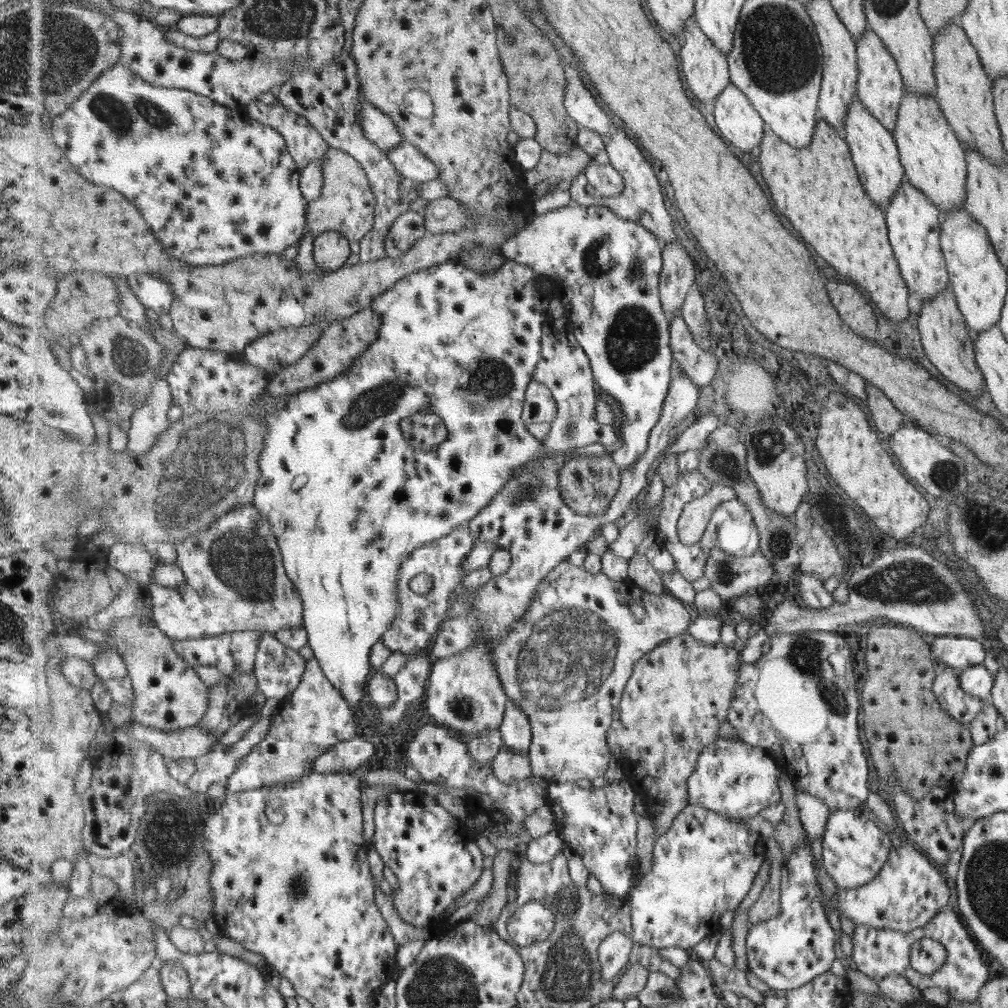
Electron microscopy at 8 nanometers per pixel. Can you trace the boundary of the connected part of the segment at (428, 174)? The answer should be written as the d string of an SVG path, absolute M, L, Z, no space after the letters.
M407 140L387 154L403 177L421 182L429 182L429 180L439 178L437 163L425 156L415 144L407 142Z

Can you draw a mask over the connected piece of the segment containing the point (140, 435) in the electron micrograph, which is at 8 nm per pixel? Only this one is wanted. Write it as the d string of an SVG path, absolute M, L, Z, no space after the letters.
M161 371L143 408L135 410L135 416L127 432L127 449L135 458L147 454L153 446L160 445L159 436L162 436L171 424L169 421L171 403L173 403L171 386L166 372Z

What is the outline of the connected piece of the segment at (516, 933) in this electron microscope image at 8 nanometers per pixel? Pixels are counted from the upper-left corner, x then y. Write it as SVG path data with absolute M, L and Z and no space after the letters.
M529 901L516 909L507 925L514 942L529 946L547 940L555 930L555 922L555 913L543 901Z

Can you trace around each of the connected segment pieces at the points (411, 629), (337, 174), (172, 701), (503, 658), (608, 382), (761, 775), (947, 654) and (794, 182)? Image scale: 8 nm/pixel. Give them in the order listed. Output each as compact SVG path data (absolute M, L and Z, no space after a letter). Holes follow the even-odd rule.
M469 525L459 526L454 532L439 540L425 544L413 552L407 562L401 566L399 579L399 602L401 602L401 614L397 615L394 623L390 625L389 631L381 639L392 651L403 651L404 653L419 655L421 650L438 635L442 625L447 620L449 600L451 594L457 590L457 586L463 582L465 577L462 570L463 562L475 547L477 538L472 534ZM423 573L433 578L433 585L427 594L417 594L409 588L409 582Z
M330 148L323 157L325 186L323 194L317 200L311 200L307 206L307 229L317 236L325 231L339 231L350 241L363 242L375 226L375 206L377 195L371 187L367 171L355 157L340 149Z
M138 615L115 619L105 642L122 655L132 677L135 694L132 720L167 731L196 726L203 720L209 709L211 686L199 679L193 665L175 652L172 639L154 623L148 623Z
M570 557L565 558L562 564L559 564L559 567L555 568L543 580L542 585L537 587L537 594L532 604L529 605L527 613L518 622L510 626L510 632L504 638L498 640L499 644L495 645L495 651L493 651L493 660L497 664L497 672L499 672L499 678L503 682L503 690L507 693L509 700L513 700L517 706L521 706L521 710L529 716L529 722L531 722L532 743L529 760L531 760L532 775L545 779L553 778L556 783L575 783L576 780L581 780L581 778L592 781L599 776L604 776L613 759L613 753L611 753L611 747L609 747L609 741L607 741L607 732L610 732L611 726L613 726L614 712L618 708L627 683L633 675L635 663L649 652L655 651L655 648L661 647L667 640L685 633L692 625L695 614L695 611L689 605L668 591L657 595L643 590L629 580L615 582L604 573L589 574L582 566L573 566Z
M570 203L535 216L501 248L506 258L527 264L548 279L554 285L555 295L566 305L567 318L572 321L575 336L590 357L599 391L611 396L621 408L621 422L616 428L623 445L613 452L613 457L619 467L627 469L647 450L649 432L661 418L663 404L670 392L669 382L674 375L671 321L659 296L664 267L663 244L643 224L625 220L607 206Z
M717 738L703 749L695 774L688 781L689 806L703 806L733 818L757 816L763 809L783 801L779 779L782 772L764 748L743 739Z
M942 635L936 637L932 645L931 655L935 660L957 670L979 665L986 657L985 646L971 638Z
M821 117L817 122L813 142L809 147L795 149L787 141L777 136L770 129L765 130L765 138L761 146L760 158L765 180L773 194L775 206L779 212L791 222L791 226L799 232L799 236L807 238L811 246L823 256L839 274L851 278L855 285L862 287L870 294L875 308L891 322L899 324L907 318L907 286L899 272L898 262L894 259L889 236L887 236L886 221L882 210L875 206L871 196L863 186L858 169L852 157L849 143L842 133L838 132Z

